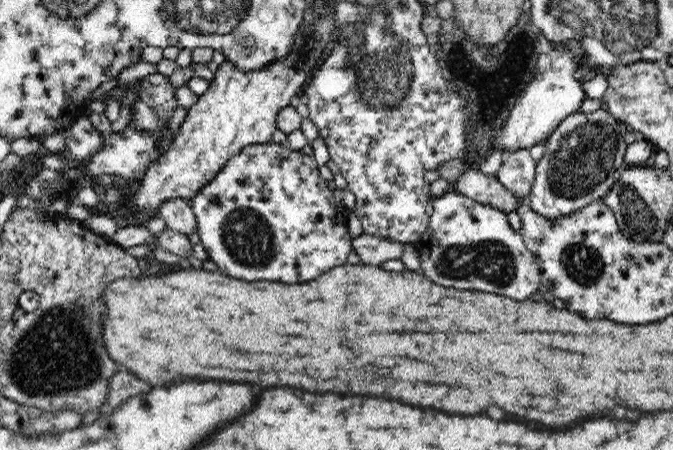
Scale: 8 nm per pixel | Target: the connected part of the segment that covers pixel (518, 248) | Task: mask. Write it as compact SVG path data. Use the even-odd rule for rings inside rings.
M458 191L444 192L432 202L427 231L418 240L420 271L440 286L482 290L526 300L540 288L541 276L523 236L510 227L507 213L475 202Z

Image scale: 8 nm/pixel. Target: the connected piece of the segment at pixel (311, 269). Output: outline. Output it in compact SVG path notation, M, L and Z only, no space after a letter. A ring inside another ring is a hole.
M267 141L264 144L252 144L244 147L242 151L235 154L226 165L223 171L212 180L202 191L199 191L190 202L192 210L198 221L197 233L202 246L208 253L208 258L213 260L222 270L226 270L230 276L240 278L240 280L274 280L274 282L284 282L284 284L296 284L296 282L308 282L314 280L320 274L324 274L331 268L346 263L346 256L353 248L352 238L350 238L347 227L347 215L352 210L335 202L334 191L328 187L328 181L320 177L318 163L313 156L308 156L302 151L290 149L288 145Z

